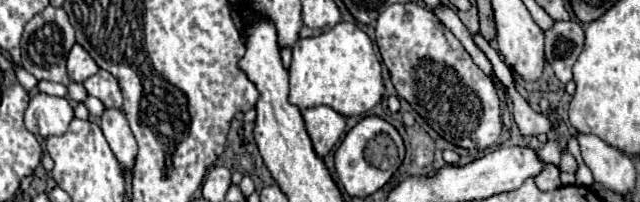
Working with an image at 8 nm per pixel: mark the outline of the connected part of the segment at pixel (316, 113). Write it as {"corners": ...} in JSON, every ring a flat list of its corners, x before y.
{"corners":[[311,107,303,111,307,133,319,157,325,157,345,131,345,117,331,107]]}

